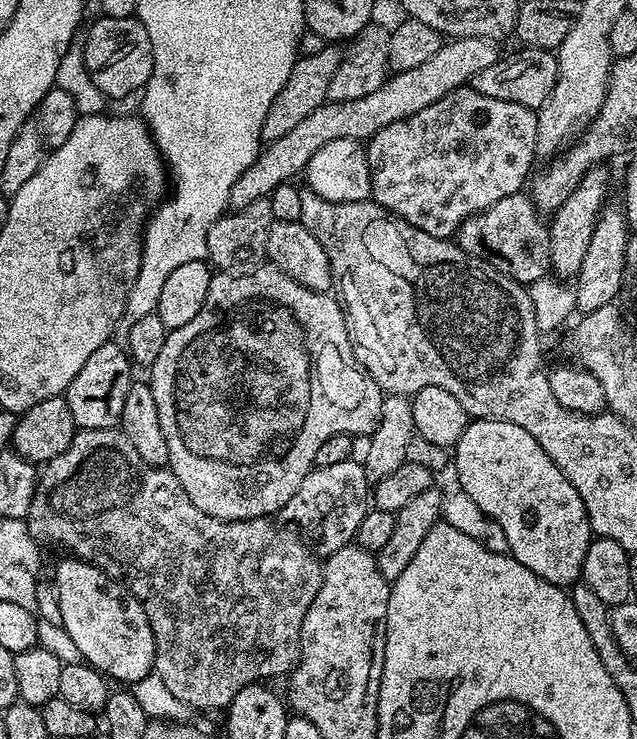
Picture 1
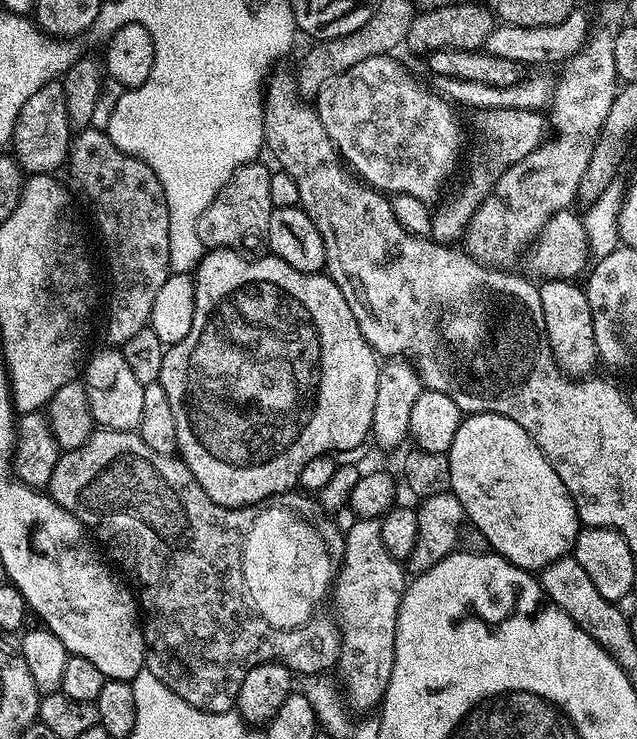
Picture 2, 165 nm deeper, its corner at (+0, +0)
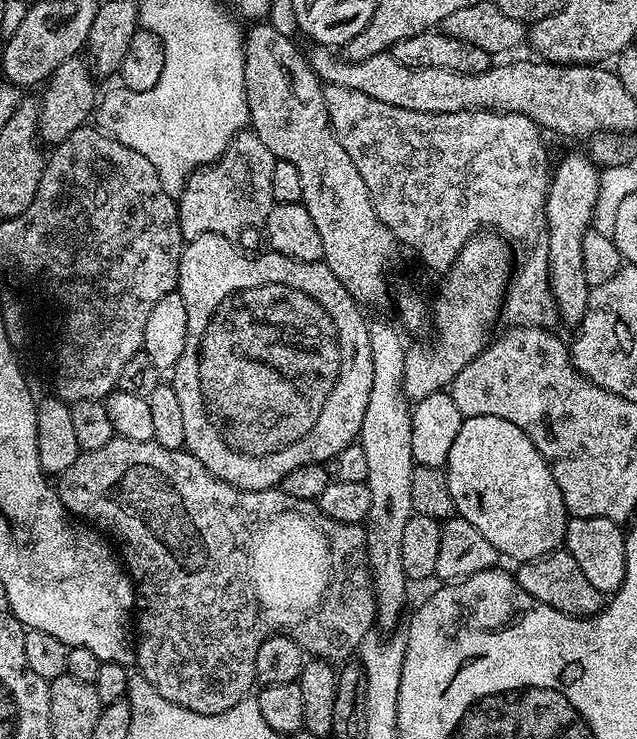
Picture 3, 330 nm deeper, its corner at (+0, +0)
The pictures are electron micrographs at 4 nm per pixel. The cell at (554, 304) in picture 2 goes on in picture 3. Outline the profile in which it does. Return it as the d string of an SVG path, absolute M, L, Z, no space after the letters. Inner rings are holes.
M572 152L550 172L544 217L548 223L548 277L563 323L579 325L586 314L588 279L584 265L584 235L592 228L594 202L598 202L601 169L587 155Z

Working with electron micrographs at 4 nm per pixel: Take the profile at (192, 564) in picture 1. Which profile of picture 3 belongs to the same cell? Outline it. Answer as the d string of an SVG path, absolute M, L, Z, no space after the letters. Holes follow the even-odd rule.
M113 435L112 440L99 450L81 452L74 466L70 466L70 470L66 470L58 478L58 491L61 502L73 517L95 526L114 541L138 597L138 615L134 620L134 628L138 633L134 640L135 667L140 667L137 668L139 675L144 676L146 682L150 682L150 686L154 686L158 694L162 694L162 698L186 710L194 710L207 716L222 714L246 699L253 691L252 684L257 683L254 658L258 658L258 646L262 646L266 638L289 636L294 638L294 642L298 642L298 646L302 646L309 657L337 662L336 660L346 659L356 647L357 651L369 639L368 631L372 624L374 628L377 621L376 594L372 586L372 572L368 569L365 529L358 524L338 523L320 509L319 503L290 498L290 494L281 492L279 487L244 492L241 488L216 479L210 474L210 470L206 470L206 466L202 466L202 462L198 462L198 458L194 458L186 450L166 450L166 446L157 444L153 439L134 442L118 435Z

